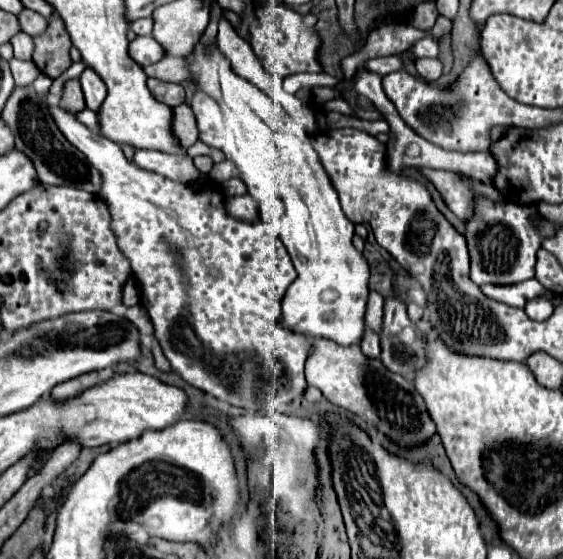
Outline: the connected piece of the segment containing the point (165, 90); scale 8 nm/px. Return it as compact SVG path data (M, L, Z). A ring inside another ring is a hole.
M148 78L148 90L152 92L152 96L170 106L170 108L176 108L184 102L184 88L180 84L172 84L172 82L162 82L162 80L156 80L156 78Z

